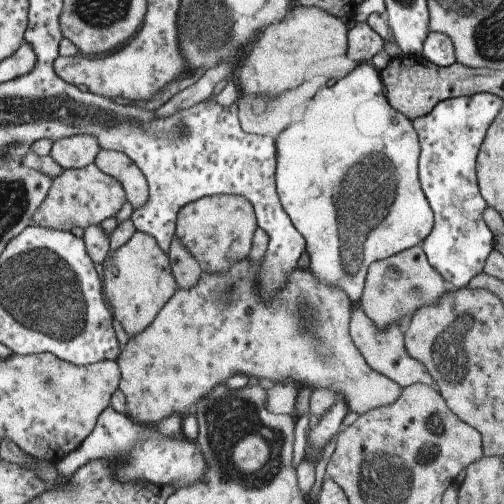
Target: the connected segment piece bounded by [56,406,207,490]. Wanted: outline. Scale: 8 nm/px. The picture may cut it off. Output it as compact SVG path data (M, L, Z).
M112 406L100 413L95 429L88 438L76 450L58 460L56 468L68 479L84 464L96 459L108 459L115 466L113 473L119 481L150 482L160 486L169 484L175 490L201 481L207 471L203 452L196 442L189 441L184 436L164 436L154 426L138 424L127 414L117 413Z

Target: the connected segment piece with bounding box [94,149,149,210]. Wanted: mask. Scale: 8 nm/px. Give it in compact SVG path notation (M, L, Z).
M100 149L94 163L104 174L120 181L124 187L127 202L133 210L146 204L149 197L148 183L142 171L129 156L112 149Z

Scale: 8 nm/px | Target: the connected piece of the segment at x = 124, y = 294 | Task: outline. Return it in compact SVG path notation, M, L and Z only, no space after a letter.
M136 230L132 238L103 262L104 292L114 308L113 318L118 320L130 338L148 328L160 309L177 291L169 256L160 248L153 236Z

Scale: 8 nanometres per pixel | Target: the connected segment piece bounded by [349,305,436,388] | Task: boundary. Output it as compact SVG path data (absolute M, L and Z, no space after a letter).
M356 305L351 310L351 319L349 324L349 333L352 342L368 363L368 366L387 376L390 380L399 384L402 388L413 385L414 383L422 383L431 387L436 387L436 382L432 375L426 370L426 367L415 358L412 358L404 346L404 333L398 329L400 322L393 323L387 329L381 331L376 328L373 320L370 320L366 313Z

